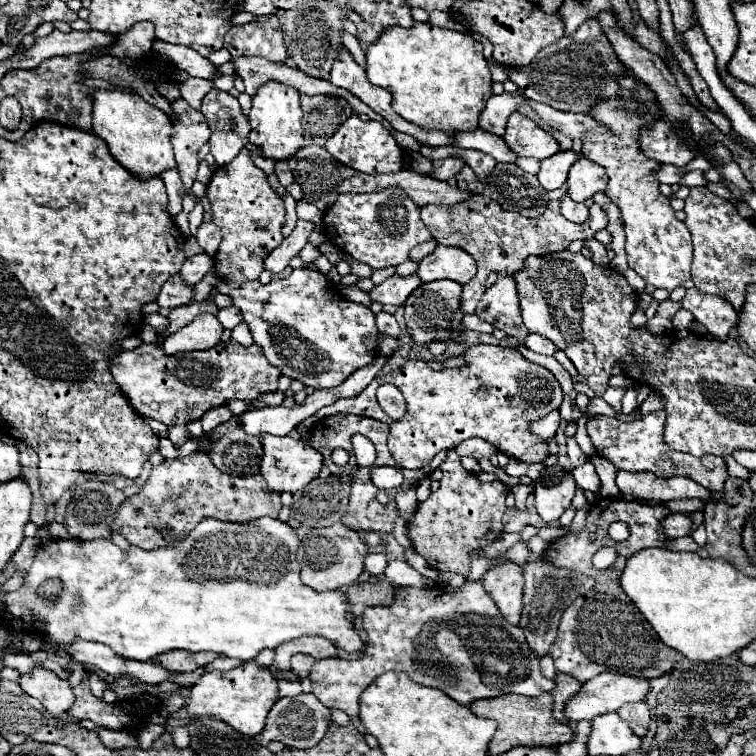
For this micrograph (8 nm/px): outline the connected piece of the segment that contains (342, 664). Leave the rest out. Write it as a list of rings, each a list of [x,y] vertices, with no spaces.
[[[480,581],[466,583],[458,589],[440,583],[440,587],[396,587],[394,601],[390,605],[366,607],[362,613],[362,625],[368,634],[366,651],[360,659],[318,659],[310,673],[312,693],[326,707],[334,707],[344,711],[348,717],[358,717],[360,695],[362,691],[374,683],[386,671],[404,671],[418,685],[434,687],[448,693],[460,705],[470,705],[478,699],[492,699],[506,693],[536,697],[544,691],[554,689],[554,681],[542,677],[540,659],[528,647],[524,629],[516,625],[508,625],[508,621],[500,615],[492,597],[484,591]]]

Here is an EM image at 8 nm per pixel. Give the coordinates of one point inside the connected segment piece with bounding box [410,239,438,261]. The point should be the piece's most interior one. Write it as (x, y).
(423, 249)

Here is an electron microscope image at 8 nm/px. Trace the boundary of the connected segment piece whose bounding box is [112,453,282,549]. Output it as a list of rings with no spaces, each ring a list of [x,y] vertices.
[[[192,453],[184,459],[166,459],[154,467],[140,493],[120,505],[112,531],[124,535],[136,547],[156,549],[176,545],[206,517],[244,523],[264,515],[276,517],[280,507],[280,493],[270,491],[262,475],[226,475],[212,465],[206,453]]]

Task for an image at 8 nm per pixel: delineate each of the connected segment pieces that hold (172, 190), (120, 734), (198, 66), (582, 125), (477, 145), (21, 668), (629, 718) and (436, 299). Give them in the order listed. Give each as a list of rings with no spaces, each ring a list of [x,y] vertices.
[[[170,169],[166,173],[162,173],[162,181],[166,183],[168,189],[168,213],[172,217],[176,217],[182,211],[182,197],[184,197],[184,187],[180,181],[180,175],[176,169]]]
[[[80,721],[82,727],[86,727],[88,731],[94,731],[102,743],[110,749],[122,749],[122,747],[138,747],[138,739],[136,735],[128,733],[128,731],[112,731],[112,729],[98,729],[94,727],[92,721]]]
[[[154,41],[152,45],[154,53],[162,53],[168,61],[172,61],[178,69],[186,71],[192,77],[202,77],[202,79],[214,79],[218,75],[218,69],[200,53],[192,51],[190,47],[184,45],[170,45],[162,41]]]
[[[528,101],[528,103],[530,103],[534,109],[540,109],[540,117],[542,117],[548,125],[552,125],[552,127],[564,131],[564,133],[570,135],[570,137],[580,137],[580,139],[582,139],[584,131],[592,131],[592,129],[606,131],[606,129],[600,127],[600,123],[596,123],[590,115],[584,115],[584,113],[564,113],[564,111],[556,111],[556,109],[552,109],[550,105],[536,103],[536,101]]]
[[[480,129],[466,131],[466,133],[454,133],[454,145],[462,147],[462,149],[484,151],[502,163],[516,163],[516,159],[518,159],[516,153],[508,149],[508,145],[504,143],[502,137],[496,137],[492,133],[480,131]]]
[[[4,655],[2,659],[8,667],[14,667],[20,675],[24,675],[32,669],[32,657],[30,655]]]
[[[644,701],[640,703],[626,703],[618,709],[618,715],[630,725],[630,729],[634,731],[634,735],[644,737],[648,733],[648,725],[650,725],[650,711],[648,705]]]
[[[430,281],[420,285],[404,303],[404,319],[410,339],[416,345],[426,345],[432,341],[462,341],[464,329],[462,329],[462,317],[460,311],[460,295],[462,285],[456,281]]]

